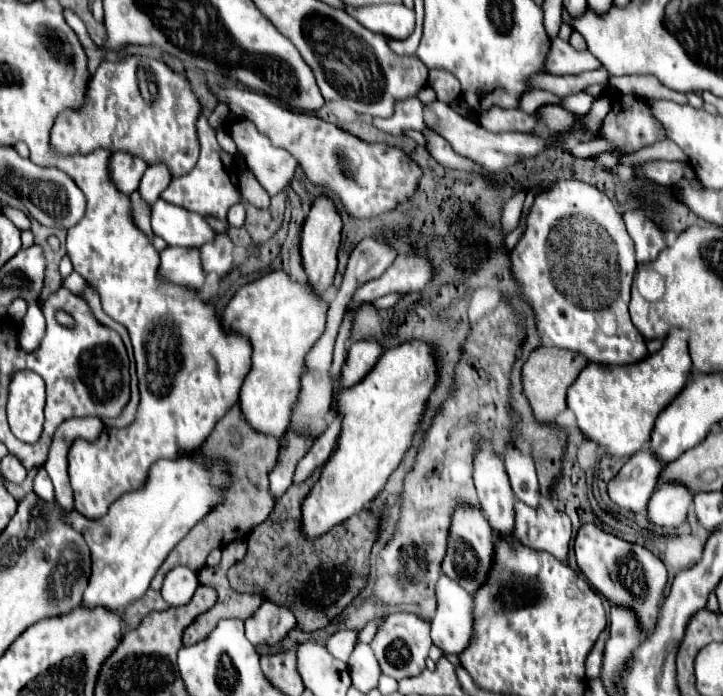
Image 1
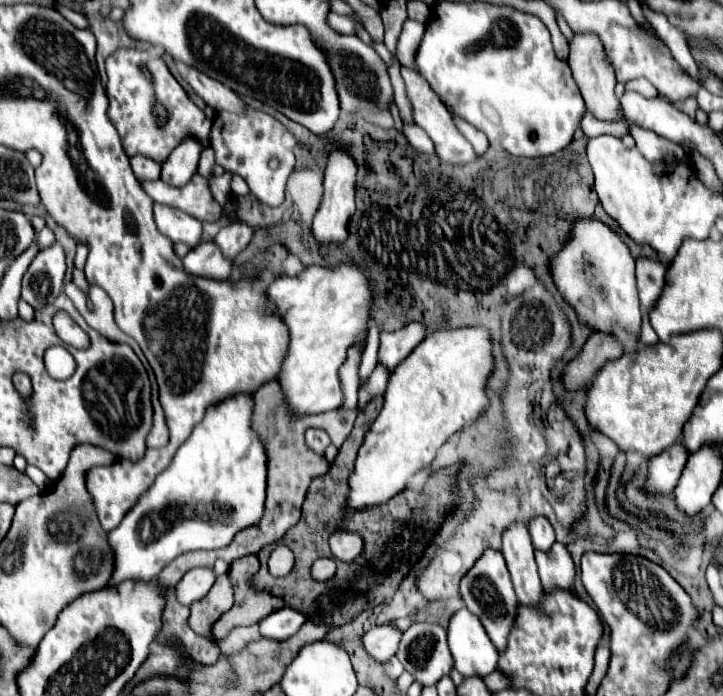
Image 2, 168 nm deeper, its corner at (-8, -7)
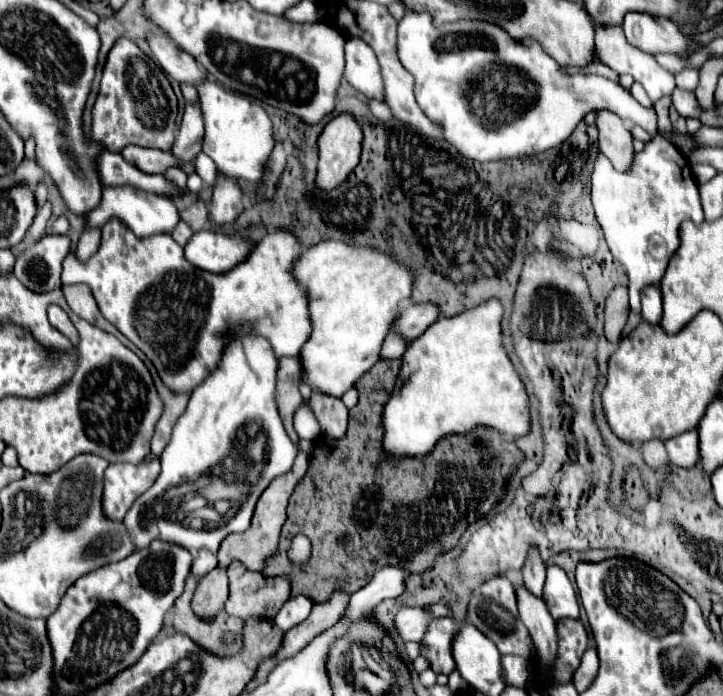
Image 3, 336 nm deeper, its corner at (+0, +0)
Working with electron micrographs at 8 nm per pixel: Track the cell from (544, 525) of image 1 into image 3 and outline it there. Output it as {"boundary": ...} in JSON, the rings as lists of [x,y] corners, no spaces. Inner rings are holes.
{"boundary":[[[558,566],[548,568],[546,586],[544,586],[544,602],[556,622],[562,618],[572,618],[572,620],[580,618],[576,592],[568,576]]]}

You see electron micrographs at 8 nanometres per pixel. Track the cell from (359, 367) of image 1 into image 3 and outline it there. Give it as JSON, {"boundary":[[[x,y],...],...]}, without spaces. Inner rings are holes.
{"boundary":[[[432,302],[410,304],[398,316],[398,320],[394,324],[394,330],[404,334],[408,340],[414,340],[414,338],[422,336],[426,332],[426,328],[432,326],[438,320],[438,314],[440,314],[440,310]]]}

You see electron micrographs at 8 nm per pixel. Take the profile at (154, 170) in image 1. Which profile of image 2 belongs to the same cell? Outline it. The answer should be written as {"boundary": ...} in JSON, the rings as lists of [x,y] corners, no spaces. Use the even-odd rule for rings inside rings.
{"boundary":[[[186,139],[182,141],[170,157],[162,163],[162,173],[160,179],[172,187],[182,187],[188,183],[188,179],[194,175],[200,159],[200,151],[204,147],[196,139]]]}

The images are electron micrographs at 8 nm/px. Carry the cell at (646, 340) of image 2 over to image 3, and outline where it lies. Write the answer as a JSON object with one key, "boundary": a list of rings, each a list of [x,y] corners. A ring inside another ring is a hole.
{"boundary":[[[654,136],[644,150],[634,156],[634,164],[628,172],[616,172],[610,160],[600,154],[592,174],[592,202],[610,252],[628,274],[630,308],[640,314],[640,290],[660,284],[670,258],[680,246],[680,224],[685,220],[704,222],[690,162],[662,136]]]}

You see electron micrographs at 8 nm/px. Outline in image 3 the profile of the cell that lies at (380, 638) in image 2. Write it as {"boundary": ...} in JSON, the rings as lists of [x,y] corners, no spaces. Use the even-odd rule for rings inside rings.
{"boundary":[[[402,608],[396,616],[396,630],[404,642],[420,642],[426,636],[430,622],[432,616],[426,612],[426,608]]]}

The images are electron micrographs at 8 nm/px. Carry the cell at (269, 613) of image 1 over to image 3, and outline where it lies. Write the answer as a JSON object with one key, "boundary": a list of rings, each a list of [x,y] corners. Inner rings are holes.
{"boundary":[[[306,596],[290,598],[290,600],[280,608],[280,612],[276,614],[274,624],[276,624],[280,630],[288,632],[290,628],[294,628],[296,624],[300,624],[300,622],[304,622],[304,620],[308,618],[308,614],[310,614],[310,610],[312,610],[312,604],[314,604],[314,602],[308,600]]]}

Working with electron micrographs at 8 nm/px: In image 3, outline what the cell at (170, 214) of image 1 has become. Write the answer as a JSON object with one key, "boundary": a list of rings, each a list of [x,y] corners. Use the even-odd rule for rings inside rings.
{"boundary":[[[124,184],[124,188],[104,186],[100,206],[94,208],[86,218],[88,218],[88,226],[92,226],[92,228],[102,228],[104,222],[108,222],[110,218],[120,218],[120,222],[128,224],[128,228],[138,238],[146,238],[146,236],[160,234],[160,232],[172,232],[180,220],[180,214],[166,196],[156,196],[156,194],[150,194],[140,188],[132,188],[132,186]]]}

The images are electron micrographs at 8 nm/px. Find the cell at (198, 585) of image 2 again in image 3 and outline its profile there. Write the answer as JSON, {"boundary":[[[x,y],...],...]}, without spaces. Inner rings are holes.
{"boundary":[[[200,550],[194,558],[194,564],[192,564],[192,574],[208,574],[210,570],[214,570],[218,566],[218,558],[216,554],[212,552],[206,552],[206,550]]]}

